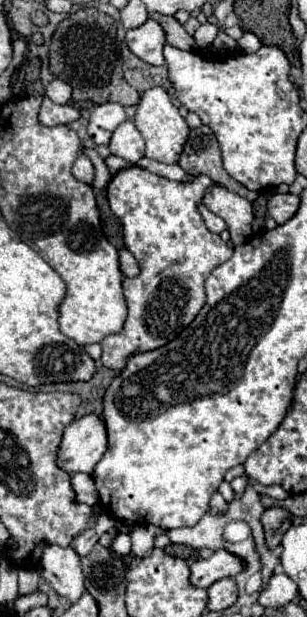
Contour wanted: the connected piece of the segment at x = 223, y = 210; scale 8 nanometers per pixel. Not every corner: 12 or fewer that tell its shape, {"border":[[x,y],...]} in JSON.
{"border":[[222,186],[202,202],[226,220],[234,246],[250,240],[252,204]]}

